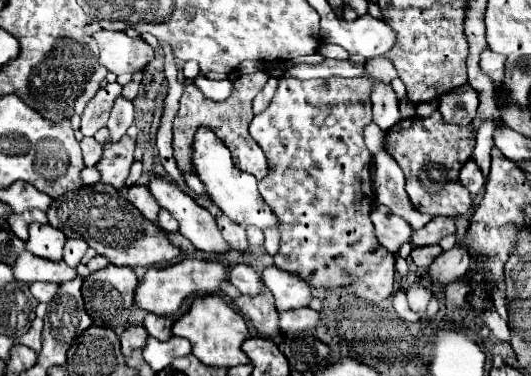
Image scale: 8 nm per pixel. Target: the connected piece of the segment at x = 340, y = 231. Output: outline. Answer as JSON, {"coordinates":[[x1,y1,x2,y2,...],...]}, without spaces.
{"coordinates":[[373,57,367,61,367,73,363,77,353,77,353,79,343,79,343,77,329,77,329,79,311,79,311,81,295,81,293,77,281,77,279,79,279,87,275,97,271,99,269,107,265,111,261,111,259,115,253,117,251,125,249,125,249,133,251,137,259,143,259,147,265,151,267,155,267,163,269,163,269,173,265,179,259,181,259,193,263,195,263,199,267,201,267,205,273,209,273,213,279,217,281,223,281,249,279,253,273,257,275,267,297,275,301,279,305,279,313,289,349,289,355,297,369,301,369,303,383,303,387,299,393,297,395,293,395,255,391,255,387,249,383,249,383,245,379,245,377,237,375,237,375,227,371,223,371,207,375,203,375,195,373,195,373,187,371,187,371,155,363,143,363,129,365,125,371,123,371,91,375,83,385,83,391,85,393,79,397,79,397,69,393,65,391,59,387,57]]}

